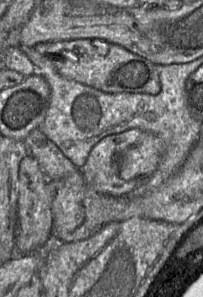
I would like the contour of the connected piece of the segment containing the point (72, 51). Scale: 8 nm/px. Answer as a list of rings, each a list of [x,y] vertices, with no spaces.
[[[77,39],[43,42],[37,44],[36,51],[49,60],[57,72],[66,79],[74,80],[106,93],[144,93],[156,95],[161,91],[157,65],[131,51],[100,39]]]

